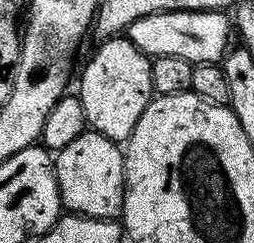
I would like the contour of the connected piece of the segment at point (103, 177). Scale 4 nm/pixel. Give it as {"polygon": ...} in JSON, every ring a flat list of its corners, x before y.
{"polygon":[[93,130,82,132,56,153,54,173,62,206,67,213,101,220,121,217,126,189,126,158,115,141]]}

